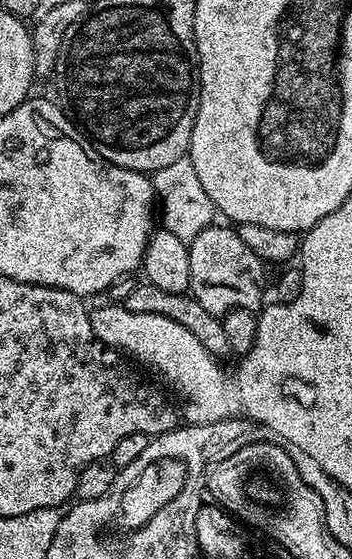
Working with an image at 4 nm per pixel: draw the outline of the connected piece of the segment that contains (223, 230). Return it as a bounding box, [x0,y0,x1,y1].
[189,225,265,316]

